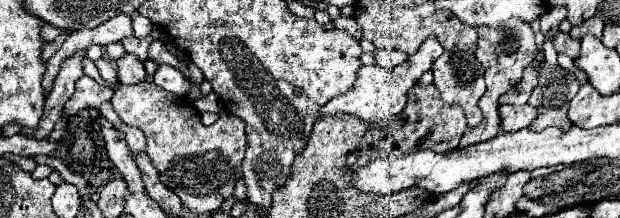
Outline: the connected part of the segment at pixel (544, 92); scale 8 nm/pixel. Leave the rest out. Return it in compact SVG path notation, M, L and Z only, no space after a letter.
M543 62L539 68L539 84L531 92L531 106L537 108L537 118L531 122L529 130L541 132L551 126L569 130L571 122L567 110L579 88L581 84L573 72Z

